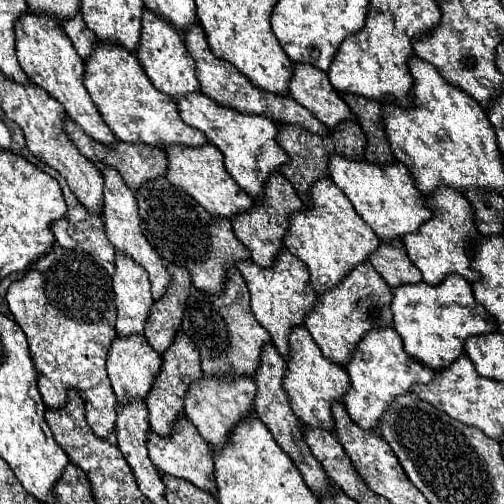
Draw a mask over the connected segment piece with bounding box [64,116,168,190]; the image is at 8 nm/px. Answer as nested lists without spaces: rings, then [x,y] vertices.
[[[68,116],[64,118],[64,126],[66,126],[66,134],[68,138],[76,144],[76,148],[80,150],[80,154],[84,154],[88,160],[96,162],[96,164],[108,164],[108,166],[114,166],[122,180],[126,182],[128,188],[136,190],[140,184],[144,184],[148,178],[158,178],[158,176],[164,176],[166,172],[166,166],[168,166],[168,160],[166,160],[166,154],[162,148],[156,148],[156,146],[148,146],[148,144],[142,144],[142,142],[122,142],[122,140],[116,140],[116,144],[112,146],[106,146],[102,142],[96,142],[92,140],[76,122],[72,122]]]

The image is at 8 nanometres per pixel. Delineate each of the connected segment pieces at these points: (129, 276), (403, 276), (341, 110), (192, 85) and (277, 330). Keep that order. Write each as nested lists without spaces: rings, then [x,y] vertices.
[[[116,252],[114,266],[112,290],[116,304],[116,332],[120,336],[144,334],[146,318],[150,314],[150,306],[154,304],[148,274],[120,252]]]
[[[402,240],[380,242],[380,246],[370,254],[370,262],[376,268],[376,272],[388,282],[390,288],[422,280],[422,274],[410,262]]]
[[[296,62],[288,88],[290,96],[308,108],[328,128],[334,128],[352,116],[346,102],[332,88],[326,72],[316,70],[316,66],[304,66]]]
[[[148,8],[142,14],[140,50],[136,50],[136,56],[142,64],[142,68],[146,70],[148,78],[160,92],[164,92],[172,98],[190,94],[190,92],[200,92],[200,84],[194,76],[194,58],[188,54],[182,36],[178,34],[178,30],[174,30],[174,26],[168,20],[152,14],[152,10],[148,10]]]
[[[286,246],[280,248],[274,264],[268,268],[260,268],[252,260],[240,260],[240,262],[236,262],[236,268],[242,272],[242,276],[248,284],[250,308],[252,308],[256,320],[270,332],[272,344],[276,346],[276,350],[284,358],[288,358],[288,334],[290,334],[290,330],[294,326],[302,324],[304,314],[308,314],[308,310],[312,310],[312,306],[316,304],[316,292],[312,290],[308,268],[296,256],[292,256],[286,250]]]

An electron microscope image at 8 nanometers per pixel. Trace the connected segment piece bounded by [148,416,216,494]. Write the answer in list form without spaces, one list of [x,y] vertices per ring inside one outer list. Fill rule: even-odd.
[[[180,416],[174,424],[174,432],[170,436],[160,436],[154,430],[150,430],[148,436],[148,454],[152,464],[162,472],[162,474],[172,474],[176,478],[184,478],[192,482],[194,486],[206,490],[206,492],[216,492],[214,486],[214,462],[212,462],[212,448],[208,442],[198,434],[196,426],[188,422],[186,416]]]

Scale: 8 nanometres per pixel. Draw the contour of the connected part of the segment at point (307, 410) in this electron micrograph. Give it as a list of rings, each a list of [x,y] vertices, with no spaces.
[[[298,326],[298,330],[290,334],[290,358],[286,364],[288,366],[286,366],[282,388],[288,394],[290,408],[294,410],[294,414],[306,426],[318,426],[332,432],[334,430],[334,420],[330,412],[332,400],[342,400],[344,392],[350,388],[346,370],[340,364],[334,364],[332,360],[328,360],[320,352],[320,348],[316,346],[316,342],[312,340],[312,336],[304,326]]]

